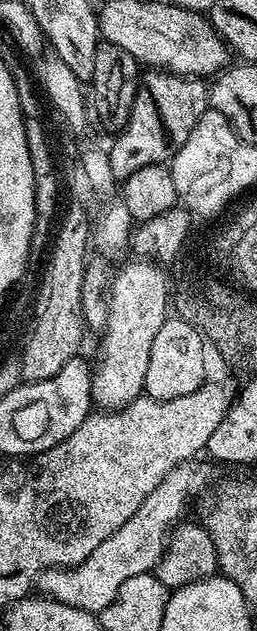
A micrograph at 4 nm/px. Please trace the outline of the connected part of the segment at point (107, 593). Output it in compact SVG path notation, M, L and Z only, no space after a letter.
M192 459L173 467L173 471L169 471L169 475L165 475L165 479L153 487L153 491L149 491L149 499L137 507L133 519L113 531L113 535L109 535L109 539L105 539L105 543L101 543L101 547L89 555L89 559L76 565L46 569L37 582L38 592L42 596L52 597L57 603L65 603L81 611L96 615L102 613L109 603L117 599L125 579L152 572L167 552L167 542L175 526L186 518L183 516L187 513L187 500L205 492L211 481L210 471L199 463Z

